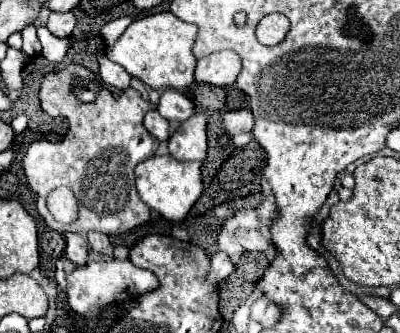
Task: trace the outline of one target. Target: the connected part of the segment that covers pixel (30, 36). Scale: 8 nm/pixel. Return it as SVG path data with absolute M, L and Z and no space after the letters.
M33 24L28 25L27 27L25 27L25 31L23 30L23 33L25 35L22 34L23 44L21 49L29 57L40 54L42 47L39 40L37 40L35 26Z

